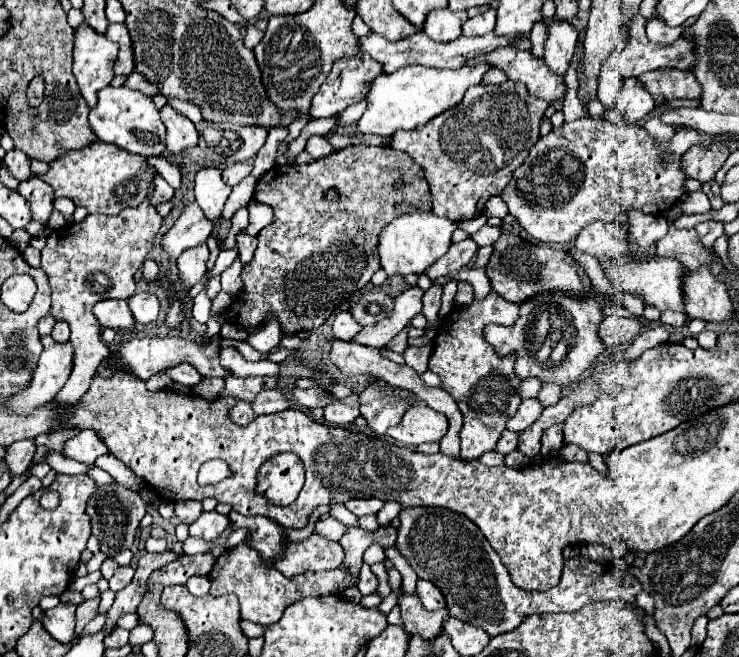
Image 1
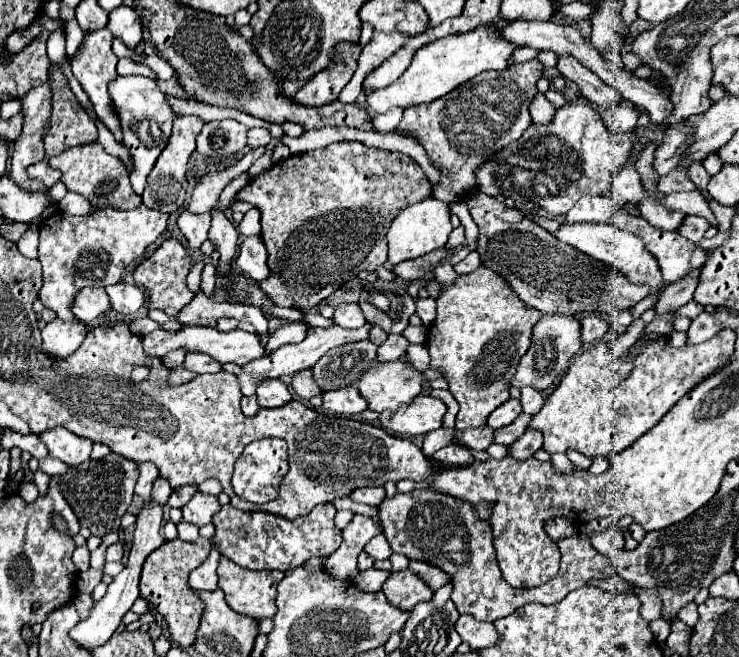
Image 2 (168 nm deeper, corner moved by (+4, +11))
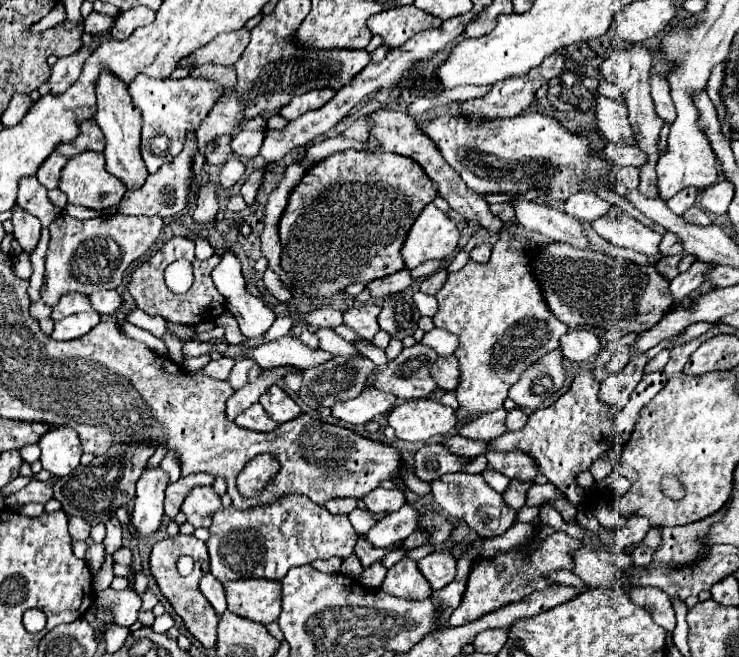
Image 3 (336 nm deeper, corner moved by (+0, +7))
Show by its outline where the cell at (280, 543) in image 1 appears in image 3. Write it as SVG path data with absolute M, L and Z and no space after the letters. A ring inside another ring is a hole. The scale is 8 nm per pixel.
M280 496L270 504L248 510L236 510L234 506L222 508L212 514L212 526L208 530L210 572L220 582L242 578L282 580L294 566L332 556L348 558L358 538L346 514L330 514L308 496Z

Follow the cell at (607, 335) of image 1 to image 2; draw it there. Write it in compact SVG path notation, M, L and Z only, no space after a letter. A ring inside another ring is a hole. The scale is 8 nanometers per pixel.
M584 316L582 318L582 342L584 342L584 346L588 344L596 344L606 332L608 332L608 328L610 328L610 324L604 320L604 318L600 318L600 316Z

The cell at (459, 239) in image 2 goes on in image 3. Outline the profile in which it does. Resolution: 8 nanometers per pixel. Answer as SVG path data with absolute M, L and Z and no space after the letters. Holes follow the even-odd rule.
M428 260L428 262L420 264L420 266L416 266L414 270L410 270L410 274L412 274L412 278L414 278L414 280L418 280L418 278L426 278L426 276L434 274L434 272L436 272L440 266L442 266L442 262L436 262L436 260Z

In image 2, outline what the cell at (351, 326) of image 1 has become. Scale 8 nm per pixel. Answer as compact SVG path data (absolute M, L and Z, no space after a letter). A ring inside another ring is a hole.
M338 304L338 306L334 306L334 318L332 320L342 328L360 328L366 322L358 304Z

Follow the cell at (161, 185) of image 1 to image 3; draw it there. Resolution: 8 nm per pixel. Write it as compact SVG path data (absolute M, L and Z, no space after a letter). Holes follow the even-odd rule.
M136 76L136 80L128 86L134 104L142 110L144 128L142 128L142 158L146 162L148 172L156 172L162 164L172 162L186 140L188 132L196 130L196 124L204 120L210 112L212 104L222 94L222 84L216 80L200 78L200 76L186 76L182 80L156 80L150 76Z

